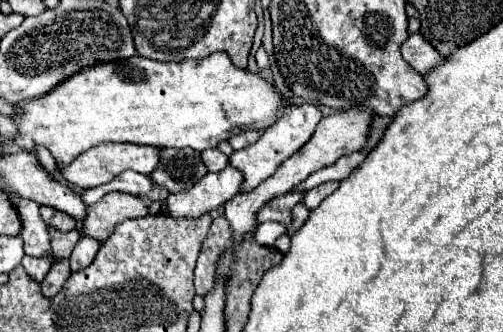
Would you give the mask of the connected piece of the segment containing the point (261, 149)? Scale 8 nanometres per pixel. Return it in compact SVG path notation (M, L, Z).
M290 105L288 109L282 109L282 115L276 121L276 125L268 127L254 145L250 145L246 149L240 149L240 151L234 151L230 155L230 165L234 169L242 171L242 175L244 175L240 191L242 193L252 191L264 179L268 179L280 163L284 163L288 157L292 157L312 137L312 133L314 133L316 125L320 123L320 119L322 119L322 113L316 105Z

